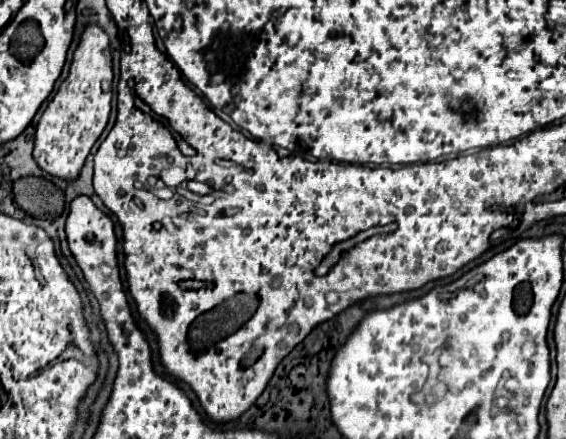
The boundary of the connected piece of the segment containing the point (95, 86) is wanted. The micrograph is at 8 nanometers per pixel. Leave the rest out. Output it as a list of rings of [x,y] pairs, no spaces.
[[[87,23],[85,31],[81,33],[81,41],[73,53],[69,77],[61,83],[57,95],[43,111],[41,121],[37,125],[33,157],[43,171],[67,181],[79,175],[85,157],[89,155],[93,143],[99,139],[109,121],[113,97],[111,81],[113,71],[109,35],[101,29],[101,25]]]

